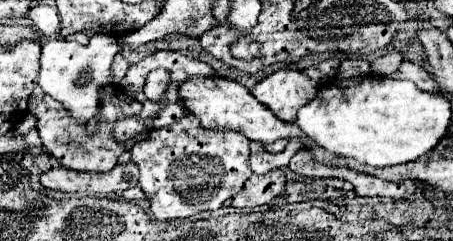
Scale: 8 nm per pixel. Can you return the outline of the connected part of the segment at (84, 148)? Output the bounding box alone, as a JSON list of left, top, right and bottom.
[28,85,142,171]

